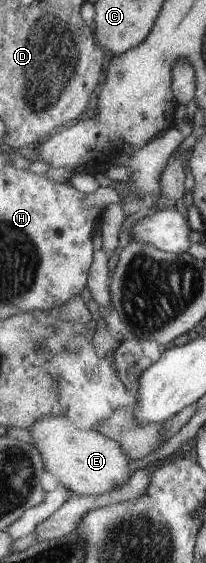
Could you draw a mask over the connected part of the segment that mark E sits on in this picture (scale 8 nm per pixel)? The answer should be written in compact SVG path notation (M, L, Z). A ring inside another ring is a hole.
M62 415L42 417L26 430L31 435L32 446L39 452L45 471L53 475L73 495L102 494L121 485L131 475L127 471L129 458L116 441L93 429L77 429Z

